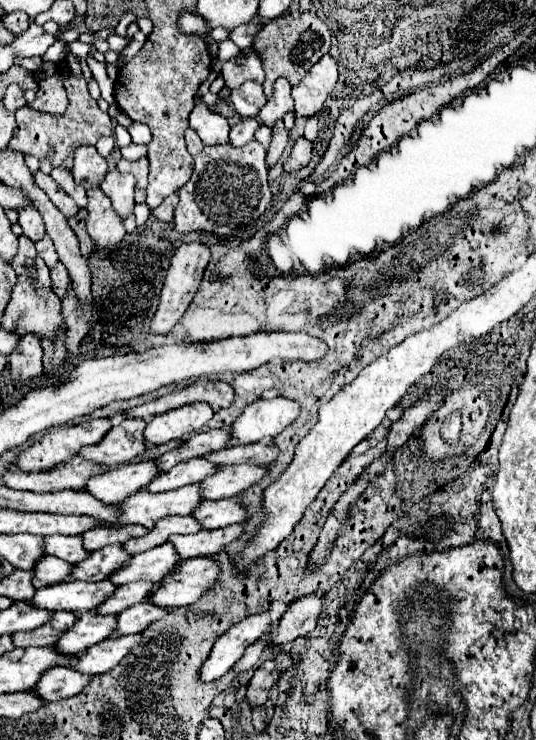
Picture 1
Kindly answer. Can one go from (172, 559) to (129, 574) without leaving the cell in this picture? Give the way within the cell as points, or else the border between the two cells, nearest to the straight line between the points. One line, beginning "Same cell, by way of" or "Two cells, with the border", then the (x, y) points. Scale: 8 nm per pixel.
Same cell, by way of (141, 569)

